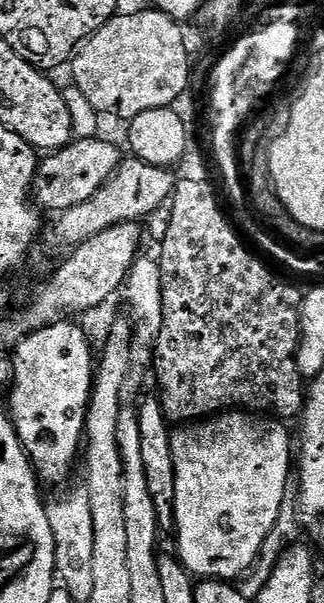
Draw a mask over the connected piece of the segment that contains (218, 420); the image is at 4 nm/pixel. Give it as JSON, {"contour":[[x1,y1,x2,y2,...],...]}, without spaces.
{"contour":[[223,411,205,419,179,424,171,432,176,467,176,556,195,578,234,583,253,568,261,544,272,531,280,513,285,484,292,480,290,433,282,425,285,424,281,420,253,411]]}

